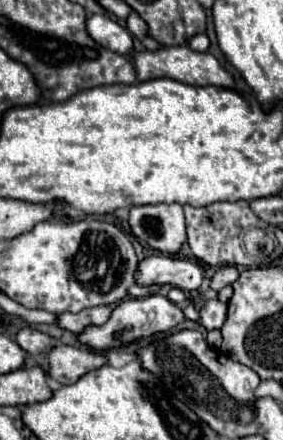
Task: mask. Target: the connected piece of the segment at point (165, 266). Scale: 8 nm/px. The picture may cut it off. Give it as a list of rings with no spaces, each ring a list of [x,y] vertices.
[[[145,256],[137,270],[135,270],[135,282],[139,286],[175,286],[181,290],[197,290],[203,280],[203,268],[199,264],[193,264],[183,258],[171,258],[171,256]]]

